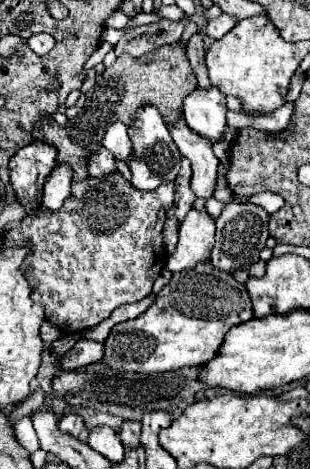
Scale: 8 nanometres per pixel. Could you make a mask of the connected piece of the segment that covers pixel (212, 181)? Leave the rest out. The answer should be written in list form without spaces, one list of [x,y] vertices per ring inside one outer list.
[[[177,118],[167,122],[167,128],[183,156],[189,158],[193,166],[193,178],[191,178],[191,190],[197,198],[211,198],[215,184],[217,184],[217,166],[219,160],[215,158],[209,140],[201,140],[187,124],[185,118]]]

